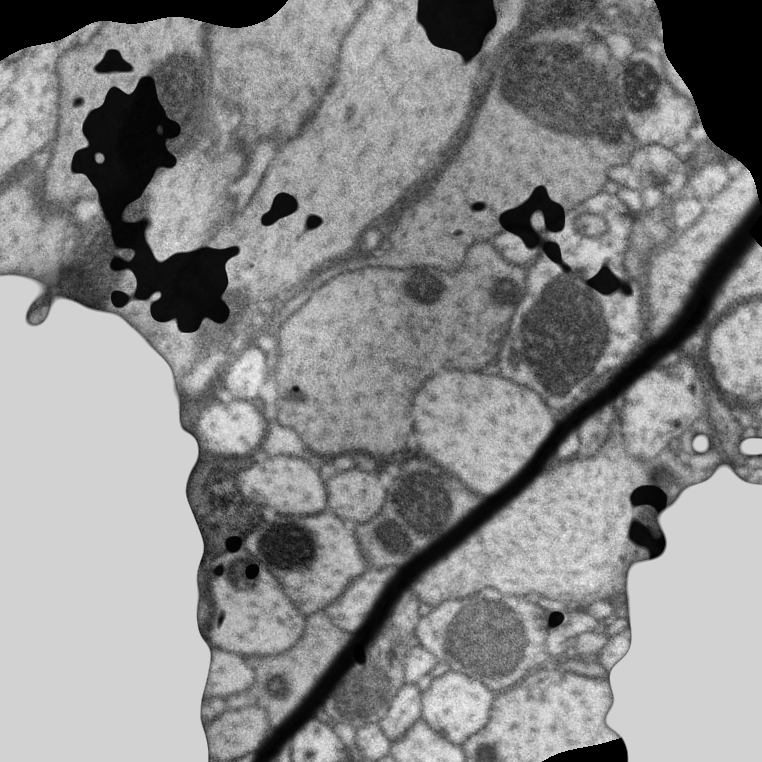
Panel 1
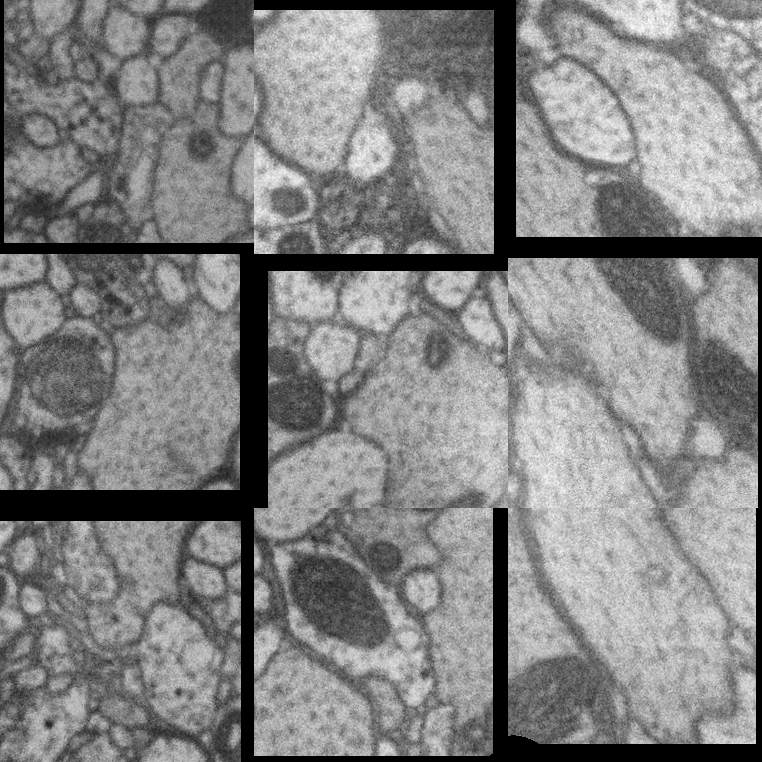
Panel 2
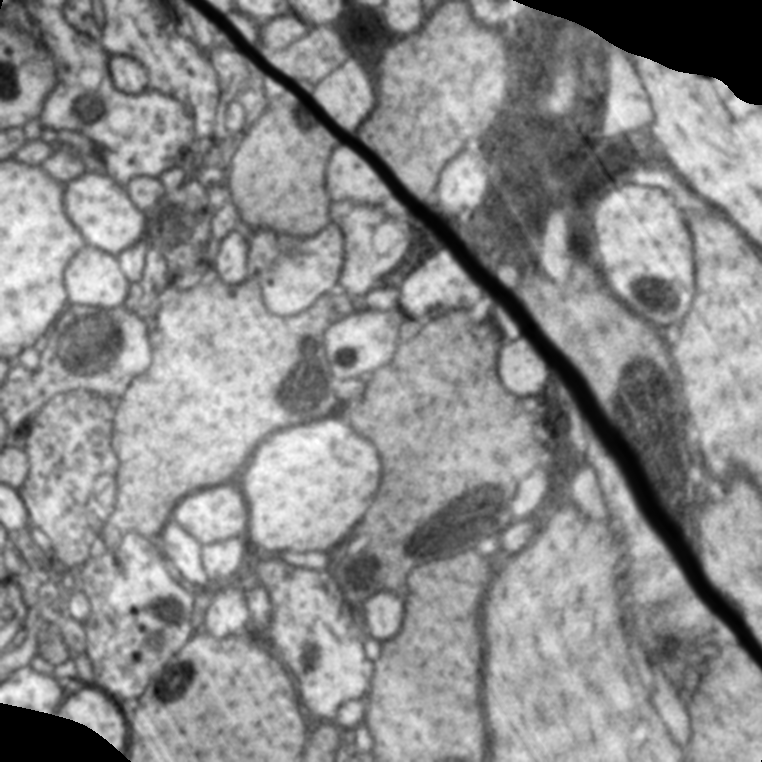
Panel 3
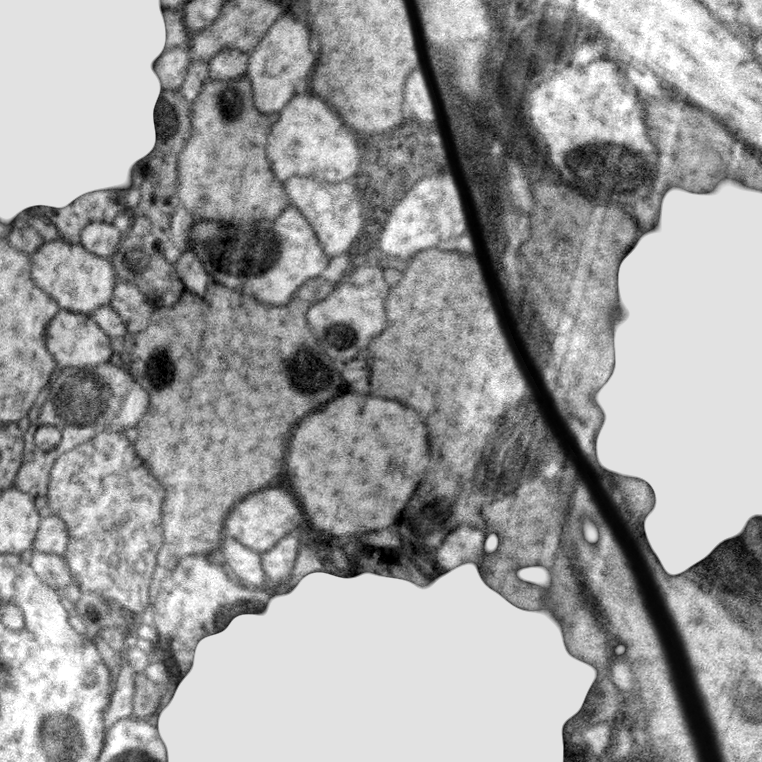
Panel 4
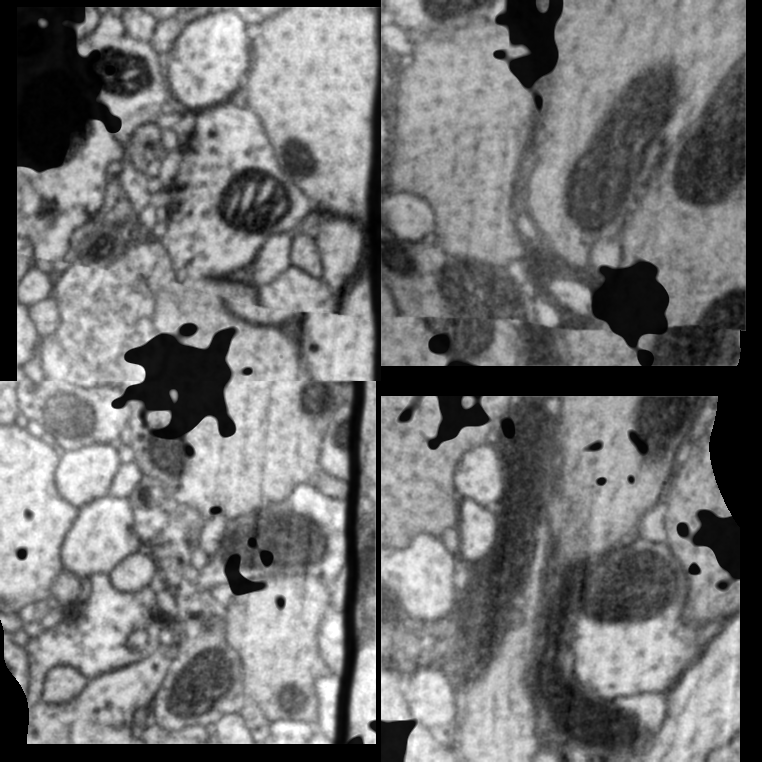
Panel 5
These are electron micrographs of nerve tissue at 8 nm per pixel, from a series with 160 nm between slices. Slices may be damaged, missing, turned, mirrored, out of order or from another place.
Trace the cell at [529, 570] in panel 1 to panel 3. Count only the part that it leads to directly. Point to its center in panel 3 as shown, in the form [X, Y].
[224, 373]

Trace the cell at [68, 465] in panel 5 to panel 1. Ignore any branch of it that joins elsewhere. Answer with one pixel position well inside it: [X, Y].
[457, 705]

